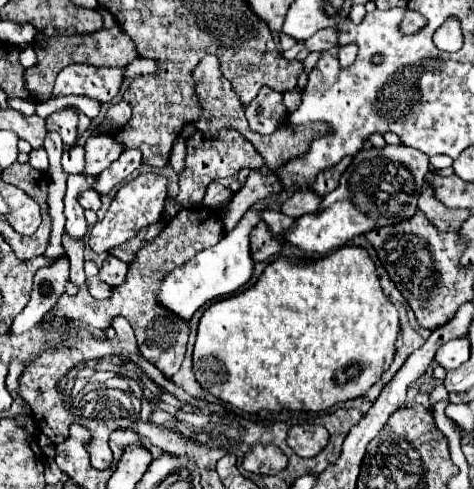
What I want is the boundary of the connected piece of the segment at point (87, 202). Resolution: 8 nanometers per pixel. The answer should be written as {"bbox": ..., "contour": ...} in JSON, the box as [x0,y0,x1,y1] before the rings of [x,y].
{"bbox":[79,189,101,211],"contour":[[[89,189],[89,191],[81,193],[81,195],[79,195],[79,203],[81,203],[81,207],[83,207],[83,209],[91,209],[91,211],[99,211],[99,207],[101,207],[99,193],[97,193],[97,191],[93,191],[93,189]]]}

